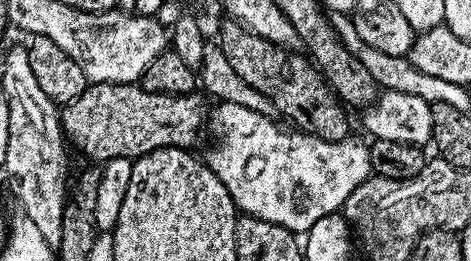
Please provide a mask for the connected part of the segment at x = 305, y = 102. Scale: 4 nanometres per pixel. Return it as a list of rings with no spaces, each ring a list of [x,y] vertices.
[[[227,22],[220,28],[218,43],[222,54],[230,62],[230,67],[254,86],[272,103],[277,113],[281,112],[289,125],[299,131],[317,136],[326,142],[339,142],[349,139],[348,116],[345,105],[341,104],[336,93],[328,87],[316,65],[305,55],[291,48],[283,48],[258,34],[254,34],[242,24]]]

